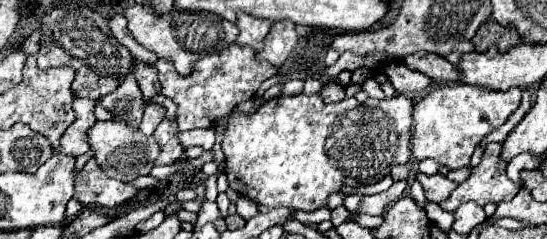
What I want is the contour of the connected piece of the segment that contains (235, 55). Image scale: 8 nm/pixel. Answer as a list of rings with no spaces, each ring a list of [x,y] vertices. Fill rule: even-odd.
[[[231,43],[217,57],[205,55],[205,59],[201,59],[187,77],[179,75],[173,63],[169,63],[167,59],[157,61],[155,67],[159,71],[161,93],[173,99],[177,105],[179,131],[189,131],[195,127],[213,127],[219,117],[229,115],[237,103],[251,99],[259,85],[277,73],[275,67],[271,67],[269,63],[255,61],[253,55],[255,51],[251,47],[239,47]]]

